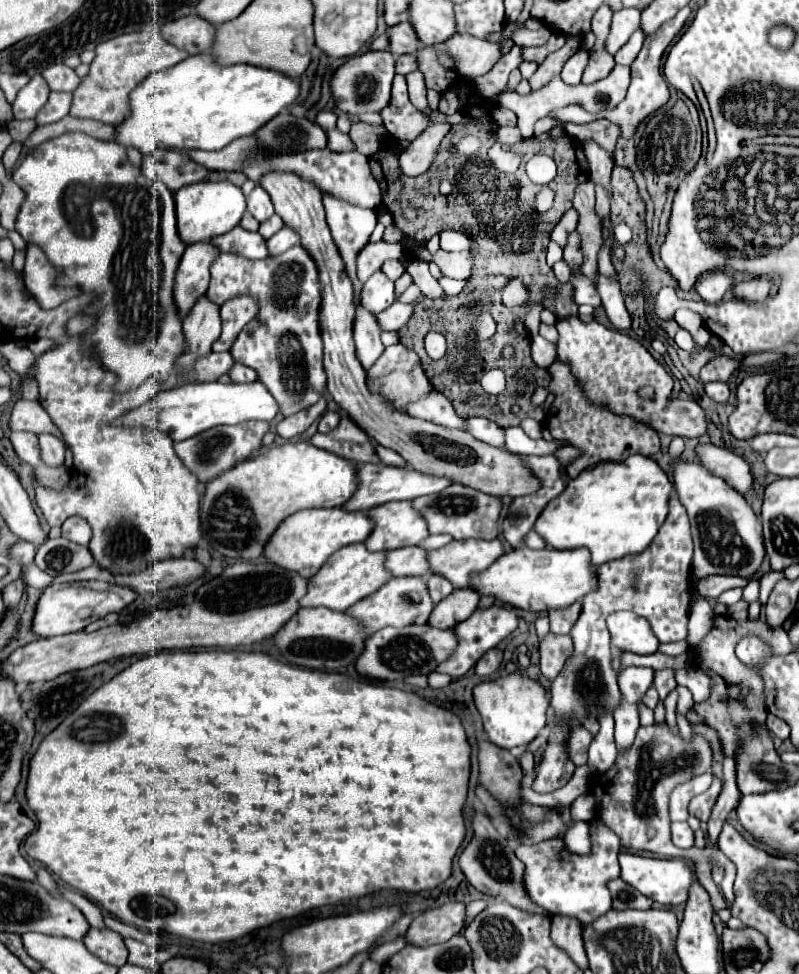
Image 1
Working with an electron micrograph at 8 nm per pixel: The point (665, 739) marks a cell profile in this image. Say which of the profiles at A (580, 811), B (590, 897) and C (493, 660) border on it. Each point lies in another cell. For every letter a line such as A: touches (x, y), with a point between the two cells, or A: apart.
A: touches (594, 803)
B: touches (611, 830)
C: apart

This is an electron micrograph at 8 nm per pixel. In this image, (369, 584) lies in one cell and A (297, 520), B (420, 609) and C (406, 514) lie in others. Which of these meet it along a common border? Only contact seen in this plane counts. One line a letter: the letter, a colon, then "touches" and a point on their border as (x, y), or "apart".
A: touches (333, 555)
B: touches (370, 595)
C: touches (373, 549)

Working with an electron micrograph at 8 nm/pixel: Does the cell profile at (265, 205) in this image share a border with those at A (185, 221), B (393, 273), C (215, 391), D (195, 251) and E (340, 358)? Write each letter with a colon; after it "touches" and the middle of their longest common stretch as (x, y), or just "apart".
A: touches (246, 204)
B: apart
C: apart
D: apart
E: touches (268, 196)

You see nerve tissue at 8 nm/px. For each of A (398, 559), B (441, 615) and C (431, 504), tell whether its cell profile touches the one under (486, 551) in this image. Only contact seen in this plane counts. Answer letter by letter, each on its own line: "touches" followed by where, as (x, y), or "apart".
A: touches (429, 562)
B: touches (463, 588)
C: touches (477, 538)

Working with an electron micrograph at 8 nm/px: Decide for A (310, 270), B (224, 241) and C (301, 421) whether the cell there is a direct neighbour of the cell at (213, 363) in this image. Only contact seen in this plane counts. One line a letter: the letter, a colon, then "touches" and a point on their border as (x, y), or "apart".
A: touches (231, 355)
B: apart
C: apart

